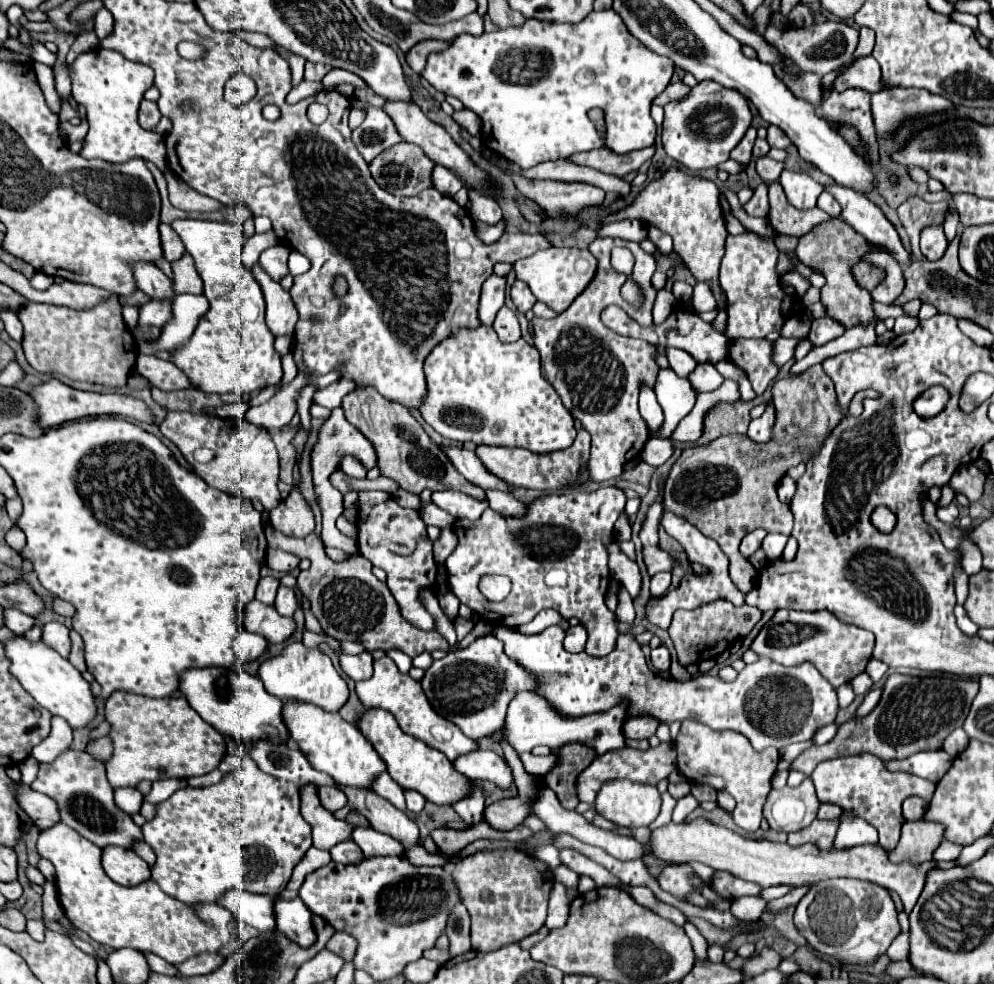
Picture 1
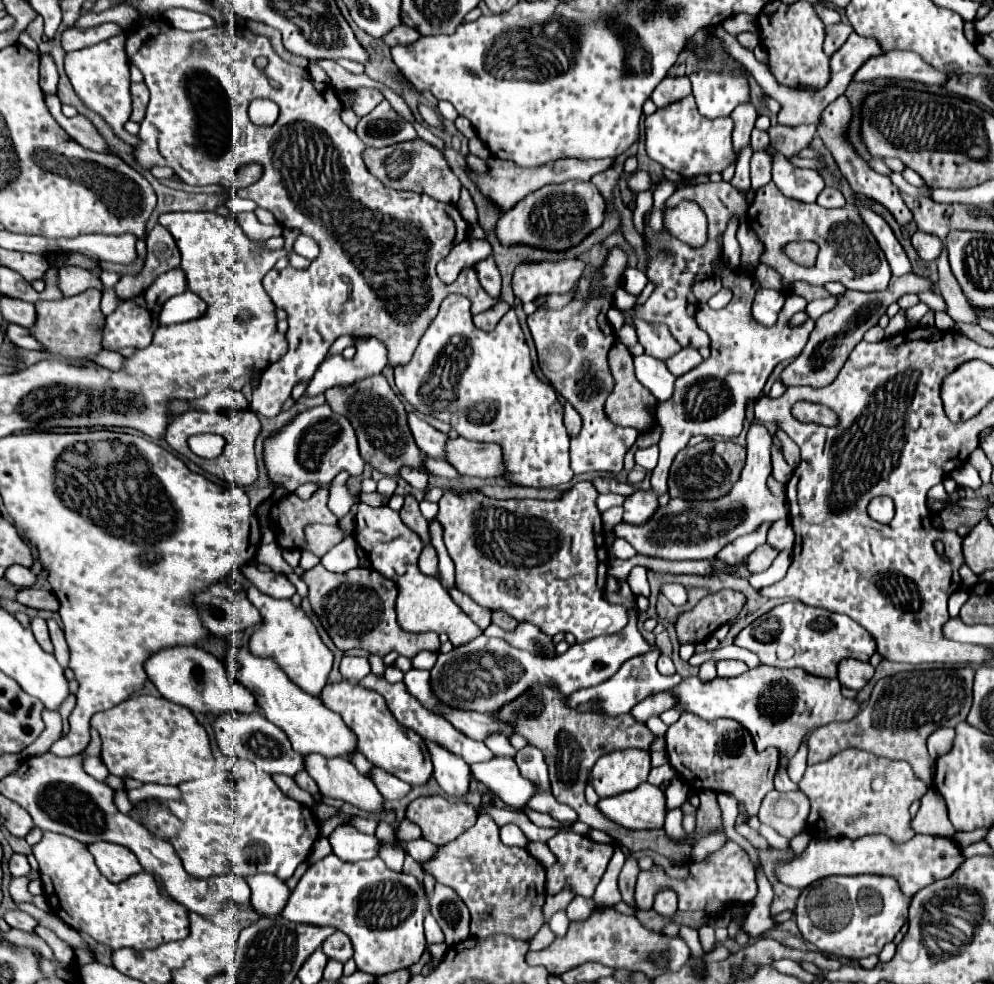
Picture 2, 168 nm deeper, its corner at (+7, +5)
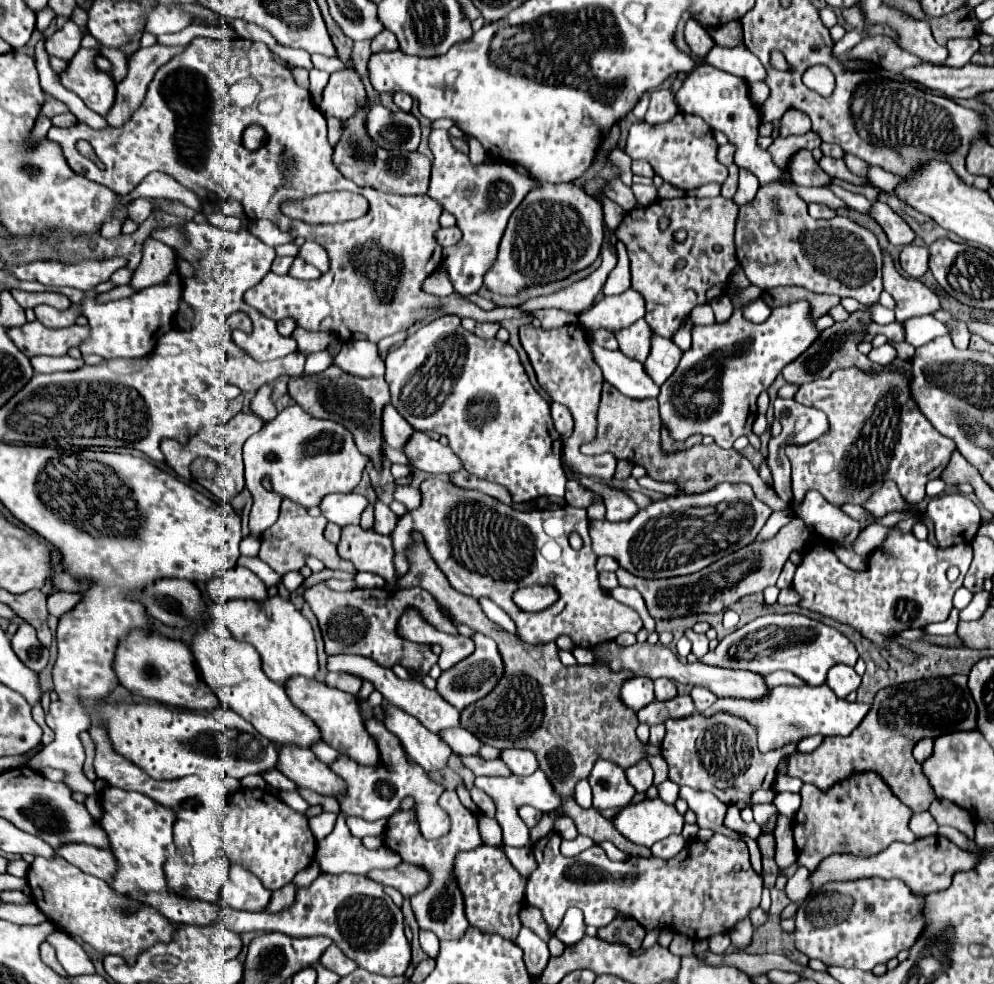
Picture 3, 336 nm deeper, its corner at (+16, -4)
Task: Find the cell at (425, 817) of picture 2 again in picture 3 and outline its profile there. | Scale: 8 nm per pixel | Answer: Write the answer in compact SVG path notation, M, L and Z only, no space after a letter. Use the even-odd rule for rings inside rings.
M444 791L444 795L440 797L440 805L450 813L450 819L452 819L452 829L446 837L432 839L432 841L424 839L420 835L420 831L416 831L416 819L412 819L412 811L398 811L396 815L388 817L386 831L384 831L384 845L390 851L398 853L404 863L418 865L426 871L432 871L428 887L422 889L420 893L412 895L410 903L412 903L412 911L416 915L420 929L432 931L440 941L444 941L444 939L460 939L460 935L464 935L464 931L470 925L466 919L466 911L464 911L462 891L460 891L458 881L452 873L456 853L476 849L484 843L478 833L478 817L460 803L456 791Z

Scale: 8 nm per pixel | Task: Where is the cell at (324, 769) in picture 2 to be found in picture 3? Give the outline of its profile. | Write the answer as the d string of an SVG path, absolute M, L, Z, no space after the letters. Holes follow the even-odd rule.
M282 745L278 747L276 769L292 779L298 787L306 787L320 795L336 797L336 791L344 791L344 781L332 775L330 767L316 759L308 747Z

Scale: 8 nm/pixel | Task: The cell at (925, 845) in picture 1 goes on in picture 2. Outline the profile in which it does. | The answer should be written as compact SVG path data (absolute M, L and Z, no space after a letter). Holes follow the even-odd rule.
M933 788L921 798L921 808L913 818L911 826L913 826L913 832L917 834L929 834L929 836L941 836L941 838L953 838L955 834L947 818L945 802Z

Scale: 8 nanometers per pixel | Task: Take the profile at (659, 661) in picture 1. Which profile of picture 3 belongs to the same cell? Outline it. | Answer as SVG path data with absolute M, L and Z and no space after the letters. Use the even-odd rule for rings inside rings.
M662 677L662 679L656 679L654 685L656 685L656 699L658 701L668 701L668 699L676 697L676 685L672 681Z

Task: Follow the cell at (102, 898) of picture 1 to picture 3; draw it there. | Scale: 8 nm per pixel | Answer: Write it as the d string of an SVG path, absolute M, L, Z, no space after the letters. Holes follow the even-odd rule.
M58 855L56 859L36 857L28 869L26 879L32 889L32 901L40 907L52 925L64 927L72 937L80 937L104 955L114 953L126 957L132 963L142 949L158 941L166 943L174 935L174 927L168 923L168 919L150 907L138 907L134 915L120 915L124 901L108 887L108 883L82 873L78 867L72 867Z

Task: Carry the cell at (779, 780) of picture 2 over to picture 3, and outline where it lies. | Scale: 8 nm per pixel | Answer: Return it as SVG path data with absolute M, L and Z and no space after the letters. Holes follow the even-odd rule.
M776 793L774 805L780 813L792 817L800 807L800 795L798 793Z

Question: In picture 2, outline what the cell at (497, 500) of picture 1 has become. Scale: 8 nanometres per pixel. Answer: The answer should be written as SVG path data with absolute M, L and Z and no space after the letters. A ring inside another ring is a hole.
M429 456L425 460L425 466L435 476L445 476L445 478L459 478L461 476L457 470L453 470L453 466L449 462L437 462L437 460L429 458Z

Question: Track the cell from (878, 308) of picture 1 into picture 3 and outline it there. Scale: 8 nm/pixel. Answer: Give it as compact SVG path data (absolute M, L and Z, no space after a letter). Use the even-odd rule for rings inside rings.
M939 310L932 316L947 324L950 330L950 337L956 348L961 350L968 348L971 334L964 322L956 319L945 310Z

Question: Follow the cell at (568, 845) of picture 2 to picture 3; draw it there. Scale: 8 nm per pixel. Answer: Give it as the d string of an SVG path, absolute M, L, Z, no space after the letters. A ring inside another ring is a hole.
M556 831L542 837L532 851L538 869L528 877L526 901L542 911L550 935L560 927L564 913L570 907L578 907L584 913L584 923L596 929L606 927L616 917L624 917L634 919L646 931L666 927L690 939L708 939L730 931L760 905L762 877L750 865L746 843L722 833L714 833L708 841L688 841L684 849L668 861L658 857L610 861L598 845L576 857L564 857Z

